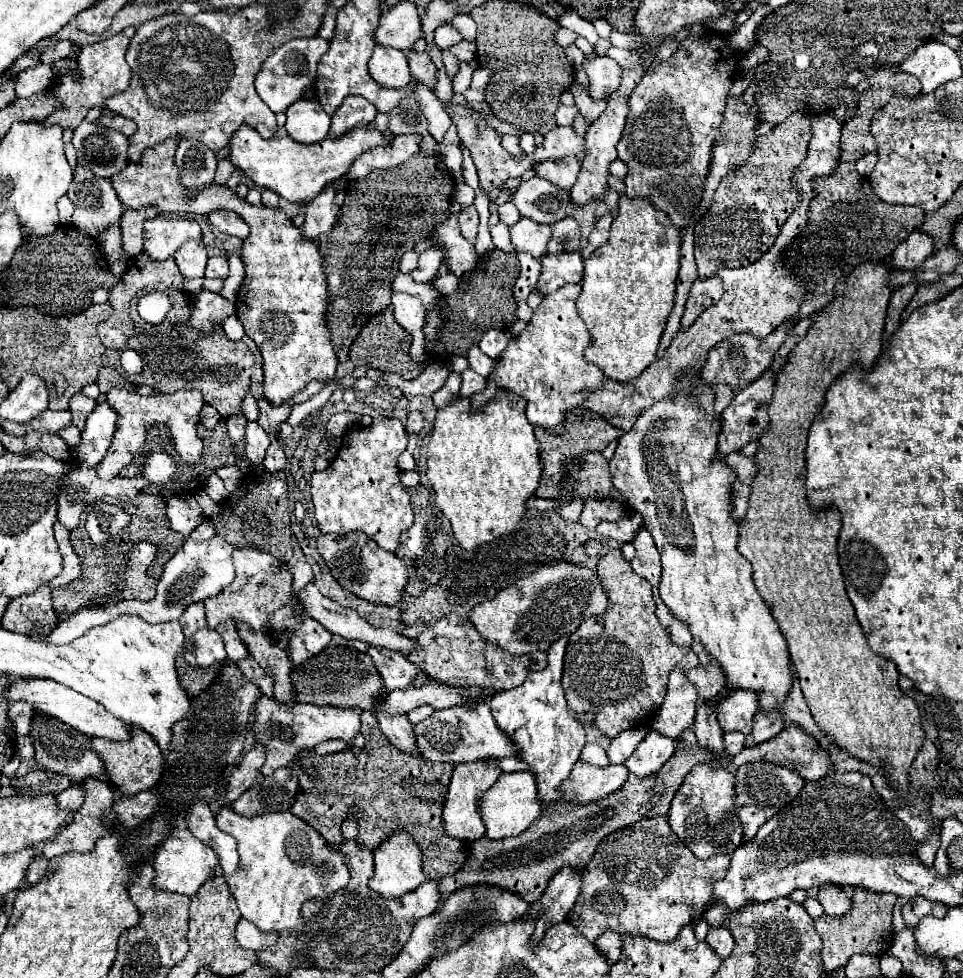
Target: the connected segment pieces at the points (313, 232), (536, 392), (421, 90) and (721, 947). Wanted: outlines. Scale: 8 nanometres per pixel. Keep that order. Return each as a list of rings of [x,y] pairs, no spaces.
[[[328,185],[322,189],[322,193],[308,203],[306,209],[306,221],[302,225],[304,237],[318,239],[324,233],[330,233],[332,225],[340,217],[340,207],[344,203],[344,191],[334,189],[334,185]]]
[[[564,285],[546,295],[526,329],[518,337],[512,337],[508,347],[502,351],[494,369],[494,381],[498,387],[528,401],[526,417],[530,425],[542,427],[552,435],[564,433],[566,413],[584,407],[586,397],[590,397],[606,379],[602,369],[584,361],[584,349],[590,345],[590,337],[588,327],[580,321],[576,309],[580,289],[582,285]]]
[[[422,83],[416,85],[416,97],[420,101],[420,109],[424,113],[424,117],[428,119],[430,125],[430,133],[432,137],[436,137],[436,141],[442,141],[442,133],[448,131],[450,127],[450,117],[448,117],[448,105],[442,103],[432,91],[428,91]]]
[[[710,927],[706,943],[724,959],[730,955],[730,951],[734,947],[734,937],[726,927]]]

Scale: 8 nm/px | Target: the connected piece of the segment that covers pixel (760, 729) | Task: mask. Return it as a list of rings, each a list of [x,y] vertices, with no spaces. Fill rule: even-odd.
[[[774,709],[772,713],[758,711],[754,717],[754,727],[752,727],[754,743],[758,745],[776,737],[782,731],[782,725],[784,725],[784,713],[780,709]]]

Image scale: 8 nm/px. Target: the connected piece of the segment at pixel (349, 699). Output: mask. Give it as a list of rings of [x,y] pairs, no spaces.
[[[328,645],[320,655],[308,659],[308,663],[304,663],[302,667],[296,667],[292,681],[300,703],[334,705],[342,709],[360,707],[374,711],[374,707],[388,695],[384,681],[380,681],[380,673],[376,673],[376,667],[372,665],[368,653],[356,651],[352,645]]]

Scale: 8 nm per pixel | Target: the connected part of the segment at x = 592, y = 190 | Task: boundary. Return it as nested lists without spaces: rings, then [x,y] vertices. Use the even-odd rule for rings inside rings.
[[[636,69],[636,71],[622,71],[622,83],[620,87],[610,95],[610,101],[608,101],[608,107],[606,111],[588,127],[584,139],[586,139],[586,151],[584,151],[584,161],[582,161],[582,171],[578,175],[578,181],[576,185],[572,187],[570,191],[570,201],[574,207],[580,207],[580,205],[586,205],[588,201],[594,201],[596,197],[602,197],[608,189],[608,167],[612,161],[618,159],[618,153],[616,153],[616,145],[620,141],[620,135],[624,133],[624,125],[626,125],[626,119],[628,119],[628,97],[632,93],[632,89],[640,83],[642,79],[642,69]]]

